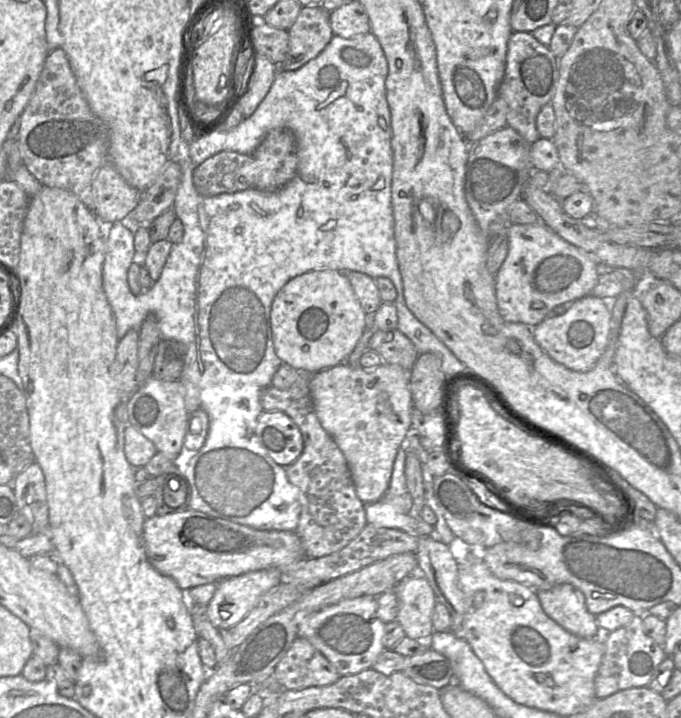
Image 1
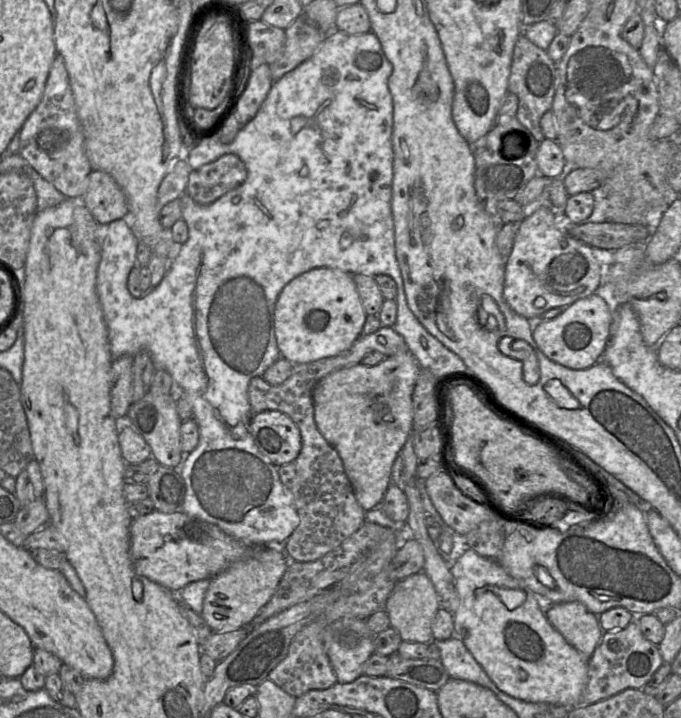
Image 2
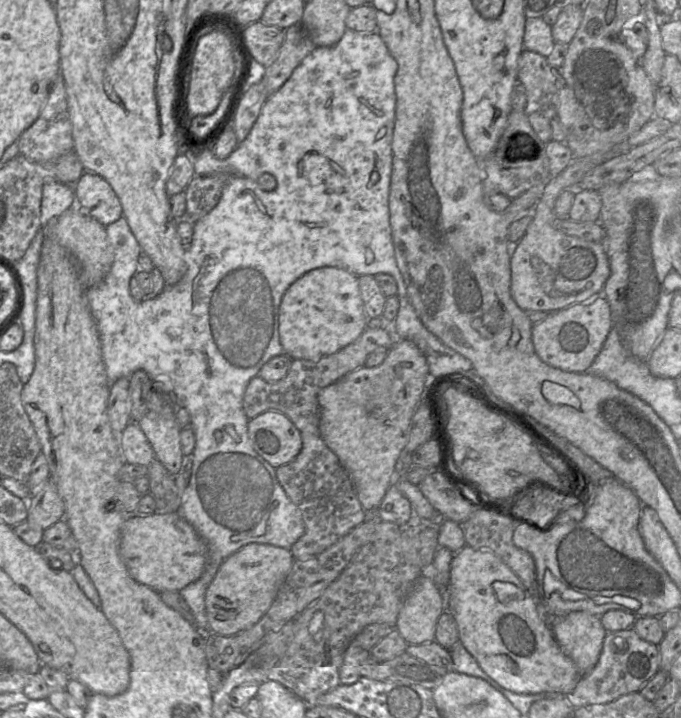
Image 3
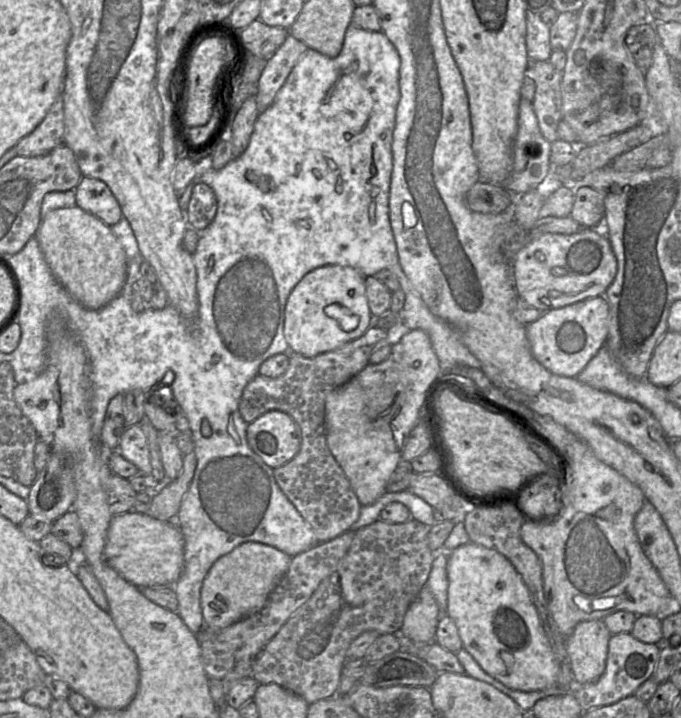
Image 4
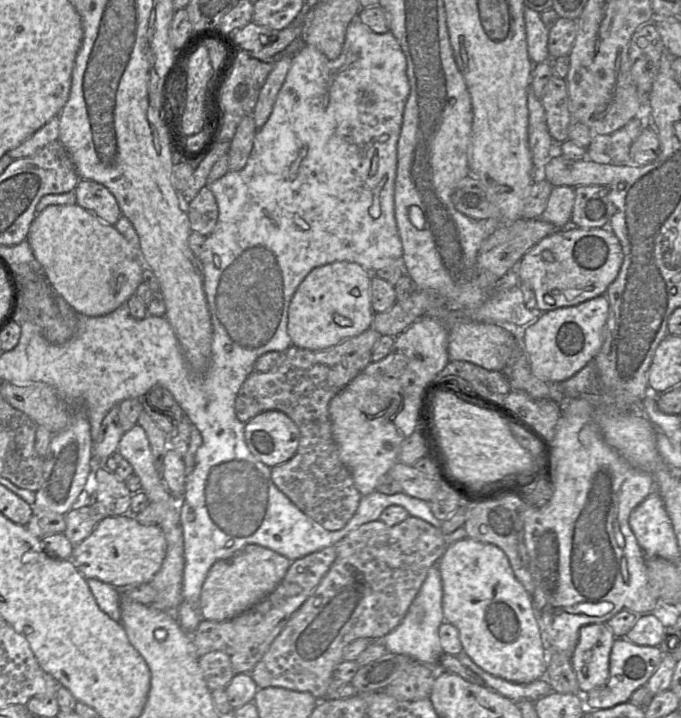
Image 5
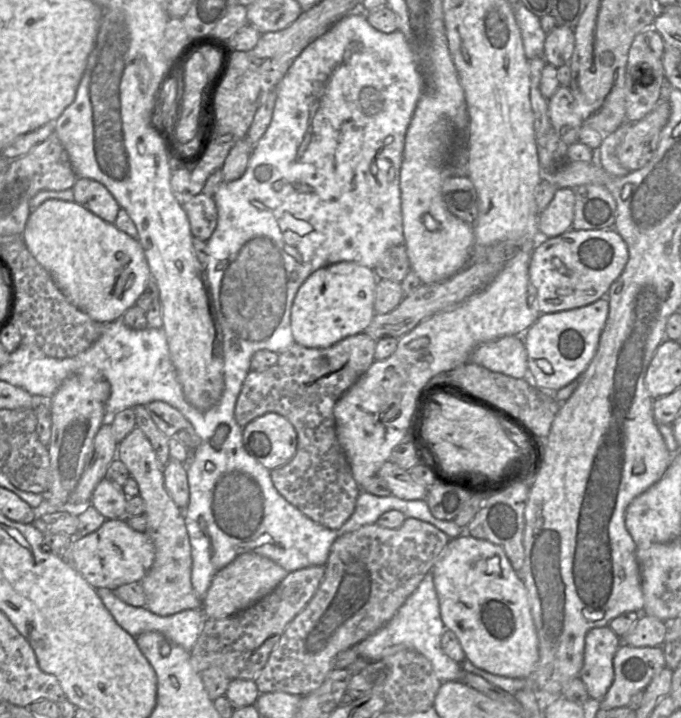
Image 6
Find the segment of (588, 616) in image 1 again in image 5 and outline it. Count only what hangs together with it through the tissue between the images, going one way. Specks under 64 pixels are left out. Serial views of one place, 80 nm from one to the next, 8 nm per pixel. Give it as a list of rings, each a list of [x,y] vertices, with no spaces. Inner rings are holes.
[[[606,623],[587,624],[579,629],[578,641],[570,659],[581,695],[607,683],[615,638]]]

